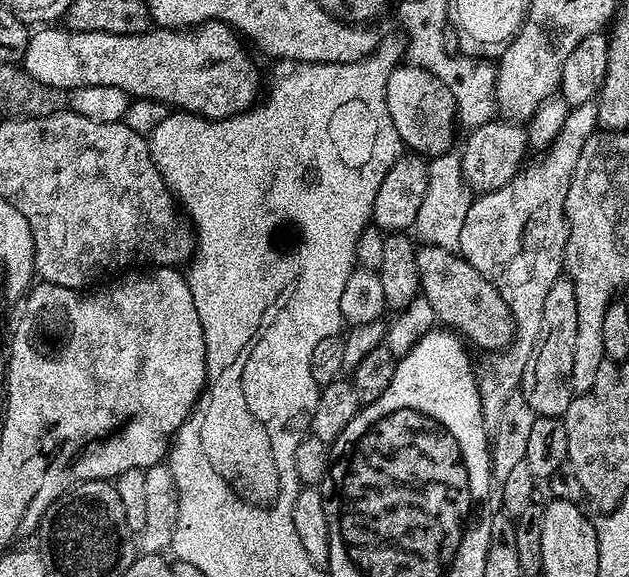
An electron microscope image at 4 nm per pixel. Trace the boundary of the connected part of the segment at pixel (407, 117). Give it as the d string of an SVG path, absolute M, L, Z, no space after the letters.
M402 62L387 81L385 100L387 114L393 118L395 133L401 135L402 144L407 145L413 153L423 153L426 160L437 159L449 147L449 127L459 123L457 99L449 94L444 77L433 79L432 70L418 69L414 63Z

